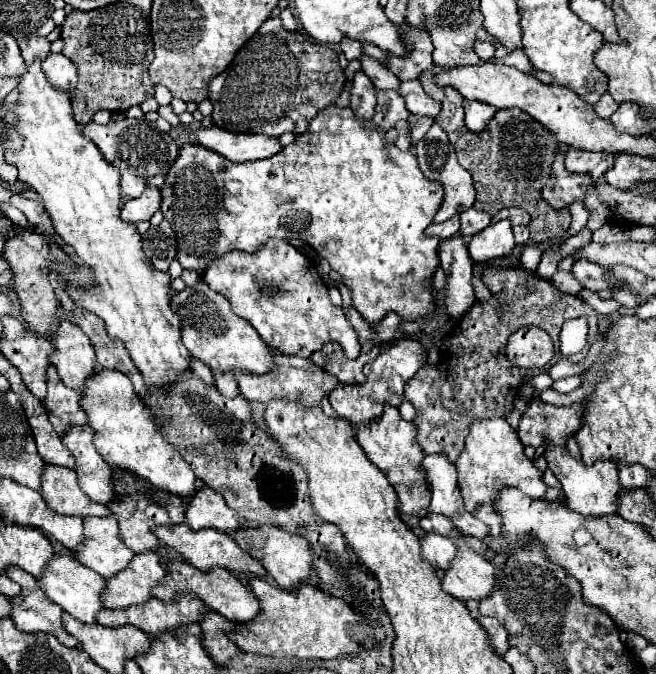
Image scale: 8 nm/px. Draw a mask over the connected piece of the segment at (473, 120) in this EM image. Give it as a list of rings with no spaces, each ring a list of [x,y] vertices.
[[[465,102],[465,124],[473,132],[481,132],[485,124],[493,118],[497,108],[485,104],[485,102]]]

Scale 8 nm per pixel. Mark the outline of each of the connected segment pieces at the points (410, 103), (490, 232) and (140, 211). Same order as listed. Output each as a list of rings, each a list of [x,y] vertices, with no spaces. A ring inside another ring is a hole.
[[[415,80],[409,82],[401,82],[399,84],[399,94],[403,96],[403,100],[407,102],[407,110],[415,116],[427,116],[427,118],[435,118],[441,112],[441,104],[437,104],[435,100],[431,100],[421,84],[415,84]]]
[[[499,220],[487,226],[469,240],[469,254],[475,262],[489,262],[493,258],[503,258],[515,248],[513,230],[509,220]]]
[[[147,188],[141,198],[127,200],[121,210],[121,218],[129,224],[137,224],[143,220],[151,220],[151,216],[161,206],[161,190],[159,188]]]

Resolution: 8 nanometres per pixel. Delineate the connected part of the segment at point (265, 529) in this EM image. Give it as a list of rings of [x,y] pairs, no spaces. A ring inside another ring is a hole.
[[[239,520],[239,528],[233,532],[233,540],[237,542],[237,546],[247,552],[249,556],[253,556],[255,560],[259,560],[263,564],[263,568],[267,570],[267,574],[281,586],[281,588],[291,588],[295,586],[299,580],[307,578],[311,572],[311,548],[309,542],[303,536],[295,536],[289,534],[273,524],[261,524],[261,522],[253,522],[253,520]]]

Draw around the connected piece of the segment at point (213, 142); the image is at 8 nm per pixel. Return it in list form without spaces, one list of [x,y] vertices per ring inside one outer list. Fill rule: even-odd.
[[[217,126],[199,128],[197,142],[231,162],[251,162],[259,158],[271,158],[281,152],[281,142],[275,136],[265,134],[235,134]]]

